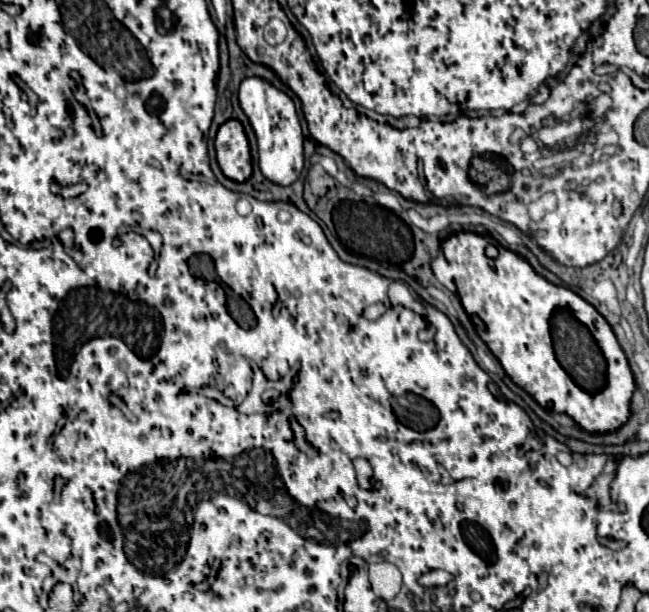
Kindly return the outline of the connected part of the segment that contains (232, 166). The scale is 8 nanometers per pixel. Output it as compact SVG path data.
M228 120L216 134L216 156L226 178L244 182L252 174L252 158L248 138L238 120Z

